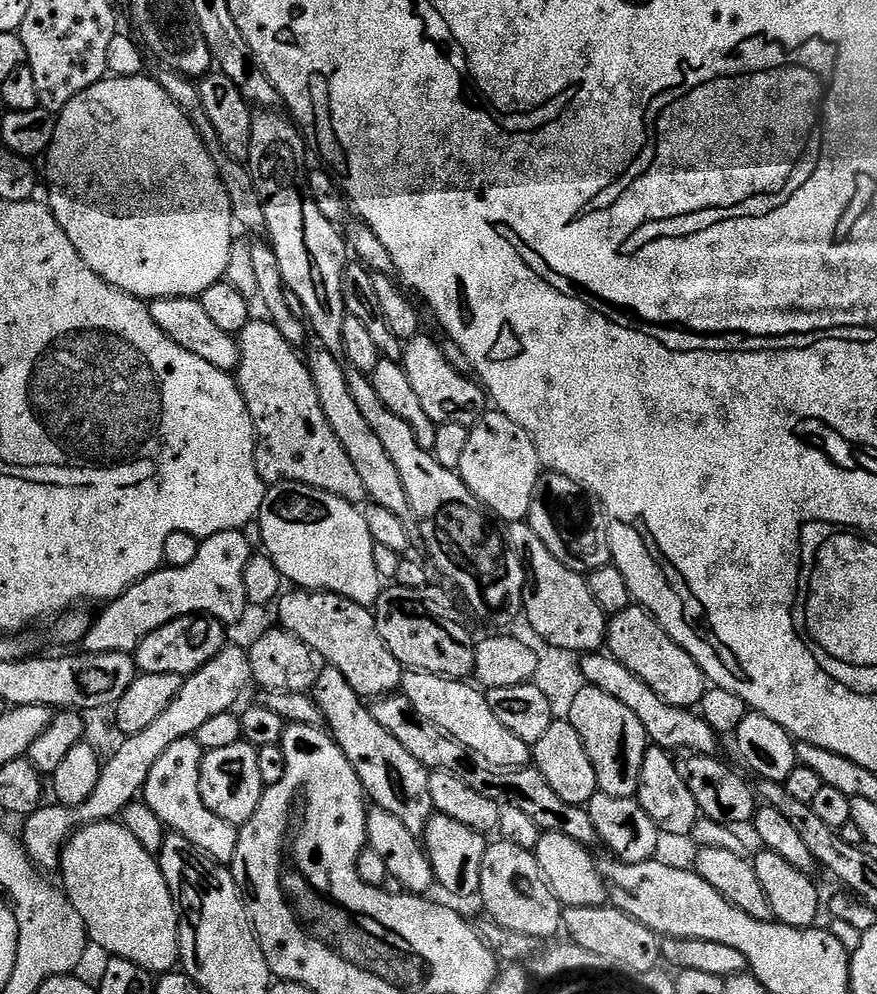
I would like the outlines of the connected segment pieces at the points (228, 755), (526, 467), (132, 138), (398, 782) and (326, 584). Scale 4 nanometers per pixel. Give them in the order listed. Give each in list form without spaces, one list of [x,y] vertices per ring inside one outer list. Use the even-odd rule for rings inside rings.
[[[243,742],[234,746],[226,746],[223,750],[205,752],[204,761],[200,767],[200,789],[202,802],[218,818],[234,825],[244,824],[258,810],[260,799],[264,797],[262,774],[258,770],[258,754],[256,747]]]
[[[499,410],[485,411],[471,425],[470,442],[462,453],[458,469],[468,489],[504,522],[527,521],[534,486],[542,475],[542,465],[530,434]]]
[[[148,74],[138,76],[114,76],[98,81],[94,86],[82,90],[56,116],[54,138],[46,153],[48,160],[48,197],[46,203],[52,209],[54,218],[62,230],[66,230],[66,238],[74,242],[74,250],[82,254],[82,262],[98,274],[110,286],[139,296],[145,302],[170,298],[171,296],[191,296],[199,298],[210,286],[221,283],[228,272],[230,250],[234,239],[234,221],[230,210],[230,198],[226,194],[226,186],[222,186],[222,178],[206,150],[203,138],[196,132],[196,127],[182,114],[182,110],[162,90],[159,79],[148,77]]]
[[[324,666],[319,669],[314,699],[322,710],[327,731],[346,754],[350,766],[354,766],[367,799],[375,807],[394,814],[410,834],[423,837],[428,819],[434,814],[428,785],[429,769],[424,768],[422,762],[418,762],[418,758],[414,758],[414,754],[390,734],[390,730],[378,726],[371,707],[352,689],[350,682],[342,678],[337,668]]]
[[[281,480],[265,491],[258,517],[259,524],[260,540],[264,543],[263,551],[273,560],[274,566],[289,585],[300,590],[333,592],[345,596],[347,600],[353,600],[355,604],[375,605],[382,591],[378,566],[374,566],[374,550],[377,544],[372,541],[370,526],[366,526],[364,513],[357,505],[314,486]]]

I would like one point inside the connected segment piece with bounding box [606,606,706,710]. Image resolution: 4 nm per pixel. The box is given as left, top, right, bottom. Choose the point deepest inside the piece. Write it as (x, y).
(635, 638)

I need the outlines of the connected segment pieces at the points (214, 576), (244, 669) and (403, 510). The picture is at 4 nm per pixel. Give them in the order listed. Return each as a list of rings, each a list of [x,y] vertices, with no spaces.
[[[229,530],[219,532],[207,537],[201,543],[198,550],[198,558],[190,562],[190,566],[181,568],[161,567],[160,571],[142,578],[134,586],[130,586],[116,600],[107,605],[108,608],[100,617],[91,621],[88,632],[82,641],[82,648],[85,653],[92,652],[127,652],[135,653],[136,647],[141,644],[154,630],[166,626],[179,616],[213,616],[225,626],[238,622],[242,612],[249,605],[246,586],[244,585],[244,571],[247,562],[254,555],[254,549],[248,545],[248,540],[244,537],[245,533],[240,530]]]
[[[225,646],[210,662],[206,662],[206,666],[202,666],[191,676],[187,677],[182,686],[182,690],[178,690],[178,694],[174,698],[174,702],[170,702],[170,706],[166,706],[166,710],[162,710],[162,714],[152,723],[146,726],[146,730],[138,730],[138,734],[126,736],[121,739],[117,750],[111,753],[100,765],[100,777],[98,778],[98,786],[94,786],[94,794],[90,794],[84,803],[75,805],[48,804],[41,805],[41,808],[25,817],[23,821],[24,830],[20,833],[20,840],[27,850],[28,856],[37,864],[37,867],[46,872],[55,871],[60,865],[60,854],[63,851],[67,839],[77,828],[83,827],[85,824],[97,824],[99,820],[115,821],[126,810],[126,806],[130,806],[143,793],[146,786],[146,778],[150,778],[150,770],[154,770],[154,765],[158,762],[158,758],[162,758],[162,754],[171,746],[172,743],[178,742],[187,736],[195,737],[196,731],[217,714],[233,711],[240,700],[240,695],[247,690],[248,684],[253,683],[252,671],[250,670],[250,662],[248,661],[248,653],[243,648],[233,646]]]
[[[313,347],[312,353],[307,353],[306,363],[310,374],[314,378],[314,386],[318,390],[318,402],[322,402],[322,410],[326,414],[326,422],[330,422],[330,430],[342,442],[342,450],[350,454],[350,462],[354,462],[354,470],[358,470],[362,483],[366,485],[368,500],[378,506],[386,506],[393,514],[408,518],[411,517],[412,507],[406,498],[406,489],[402,486],[402,478],[398,478],[398,469],[394,462],[390,462],[390,454],[379,440],[378,434],[370,430],[366,418],[358,411],[354,397],[350,394],[350,386],[346,386],[346,374],[344,364],[334,354],[330,354],[325,348]]]

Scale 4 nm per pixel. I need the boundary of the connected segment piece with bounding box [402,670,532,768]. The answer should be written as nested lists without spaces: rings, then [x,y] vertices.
[[[408,670],[402,681],[402,695],[410,698],[414,710],[418,710],[422,718],[430,718],[430,722],[442,726],[446,734],[458,738],[462,746],[470,746],[474,754],[482,754],[482,758],[494,762],[494,766],[529,767],[532,764],[530,745],[510,734],[510,730],[498,722],[494,710],[490,710],[487,695],[479,687],[469,684],[460,678],[439,676],[436,672]]]

